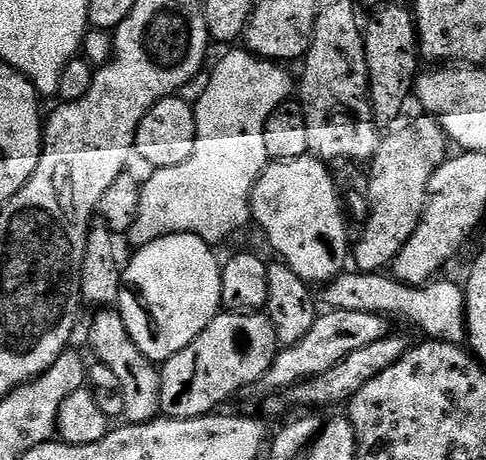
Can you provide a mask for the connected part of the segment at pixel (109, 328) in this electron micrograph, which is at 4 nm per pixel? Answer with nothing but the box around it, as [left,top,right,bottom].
[87,308,160,426]

